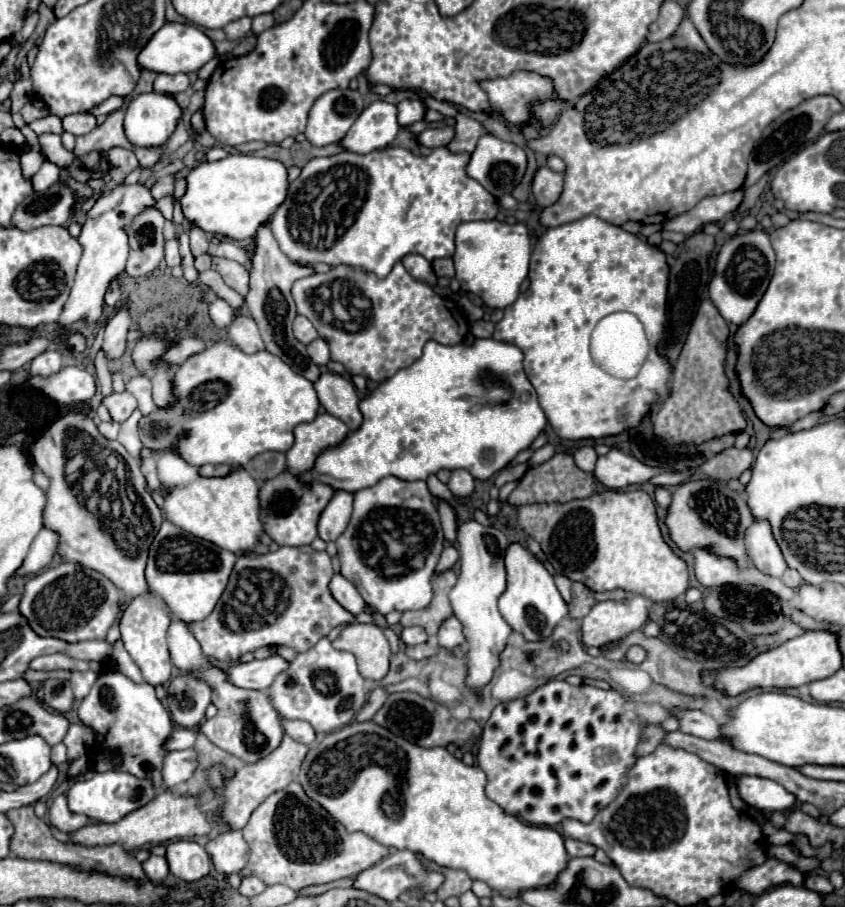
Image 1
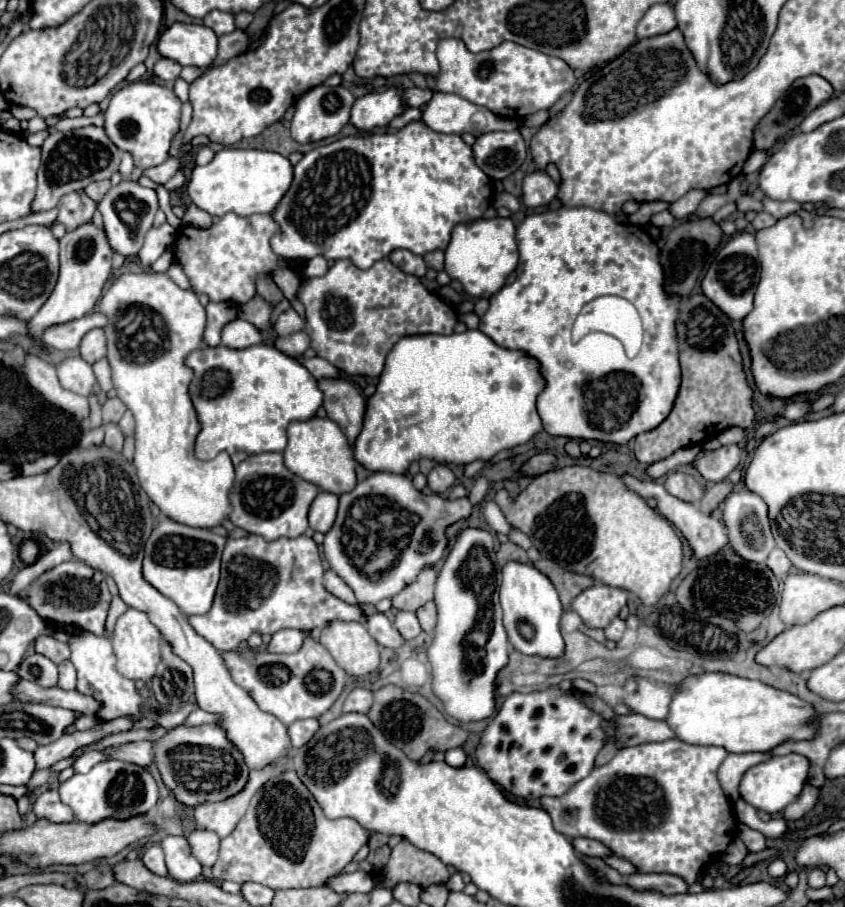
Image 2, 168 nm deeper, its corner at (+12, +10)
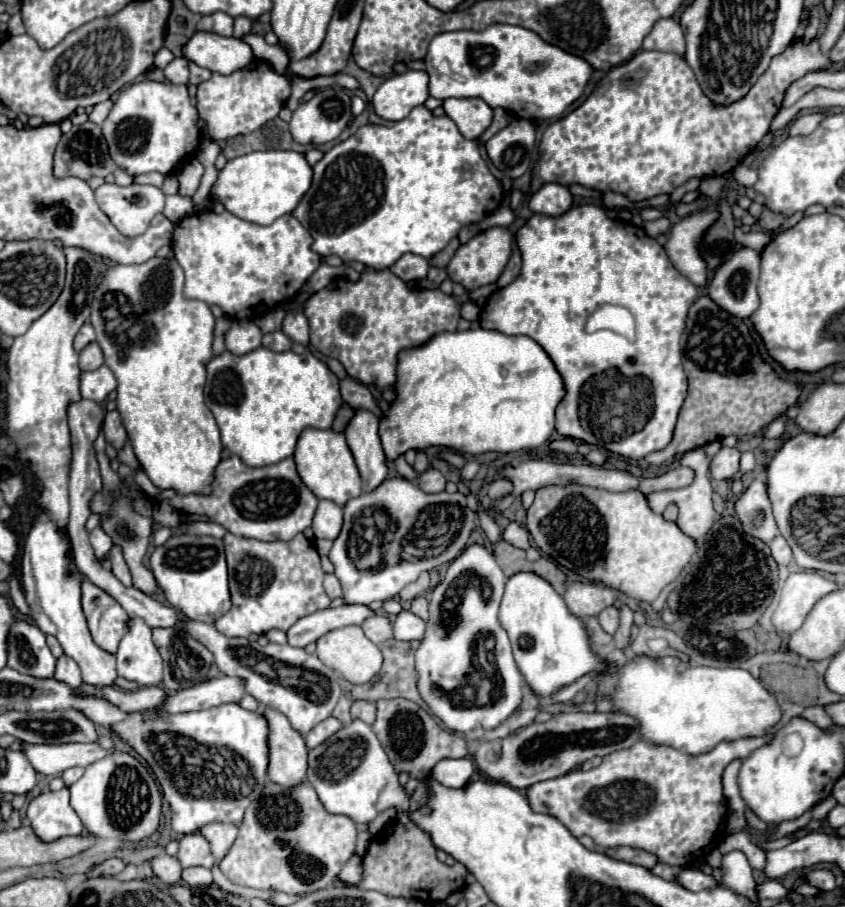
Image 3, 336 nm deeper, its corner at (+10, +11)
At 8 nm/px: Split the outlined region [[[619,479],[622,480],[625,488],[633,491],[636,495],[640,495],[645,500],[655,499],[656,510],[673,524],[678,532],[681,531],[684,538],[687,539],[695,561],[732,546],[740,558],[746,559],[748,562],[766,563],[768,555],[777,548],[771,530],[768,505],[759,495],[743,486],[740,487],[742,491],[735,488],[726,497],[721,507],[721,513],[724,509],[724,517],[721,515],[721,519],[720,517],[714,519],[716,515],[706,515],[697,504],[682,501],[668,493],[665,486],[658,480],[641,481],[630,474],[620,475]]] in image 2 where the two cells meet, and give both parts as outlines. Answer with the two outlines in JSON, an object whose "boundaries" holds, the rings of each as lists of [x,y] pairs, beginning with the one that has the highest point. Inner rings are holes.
{"boundaries":[[[[628,474],[620,475],[619,479],[630,491],[640,495],[640,497],[648,500],[649,498],[655,499],[657,504],[657,509],[664,518],[668,520],[678,532],[681,531],[684,538],[687,539],[688,544],[693,552],[693,558],[695,561],[702,559],[704,557],[709,557],[723,551],[725,547],[729,547],[729,539],[727,537],[727,530],[725,530],[725,524],[723,524],[722,519],[714,519],[716,515],[710,514],[706,515],[702,510],[699,509],[697,504],[688,503],[674,497],[674,495],[666,491],[665,486],[658,480],[647,480],[641,481],[636,477]]],[[[743,486],[740,488],[742,491],[738,491],[739,488],[732,490],[721,507],[721,513],[724,509],[724,517],[721,515],[721,519],[727,530],[729,546],[748,562],[766,563],[768,555],[777,548],[771,530],[768,505],[753,491]]]]}

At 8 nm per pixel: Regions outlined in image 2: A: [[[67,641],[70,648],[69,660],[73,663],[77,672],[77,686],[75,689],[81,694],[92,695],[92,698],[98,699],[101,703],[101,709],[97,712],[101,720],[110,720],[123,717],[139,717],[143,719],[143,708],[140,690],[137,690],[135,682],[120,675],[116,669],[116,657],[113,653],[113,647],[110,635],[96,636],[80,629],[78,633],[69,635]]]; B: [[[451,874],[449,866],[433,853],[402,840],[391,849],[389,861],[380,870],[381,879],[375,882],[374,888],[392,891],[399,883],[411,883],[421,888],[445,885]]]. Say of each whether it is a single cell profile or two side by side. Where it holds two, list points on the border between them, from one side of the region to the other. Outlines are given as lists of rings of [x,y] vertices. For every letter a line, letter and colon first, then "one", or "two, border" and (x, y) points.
A: one
B: one

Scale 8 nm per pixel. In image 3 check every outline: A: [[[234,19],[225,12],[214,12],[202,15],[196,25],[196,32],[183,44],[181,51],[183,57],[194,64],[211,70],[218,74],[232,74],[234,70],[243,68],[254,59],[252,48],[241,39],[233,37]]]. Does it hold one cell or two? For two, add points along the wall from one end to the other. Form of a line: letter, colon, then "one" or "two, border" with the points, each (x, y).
A: two, border (197, 31), (214, 31), (221, 35), (232, 37)

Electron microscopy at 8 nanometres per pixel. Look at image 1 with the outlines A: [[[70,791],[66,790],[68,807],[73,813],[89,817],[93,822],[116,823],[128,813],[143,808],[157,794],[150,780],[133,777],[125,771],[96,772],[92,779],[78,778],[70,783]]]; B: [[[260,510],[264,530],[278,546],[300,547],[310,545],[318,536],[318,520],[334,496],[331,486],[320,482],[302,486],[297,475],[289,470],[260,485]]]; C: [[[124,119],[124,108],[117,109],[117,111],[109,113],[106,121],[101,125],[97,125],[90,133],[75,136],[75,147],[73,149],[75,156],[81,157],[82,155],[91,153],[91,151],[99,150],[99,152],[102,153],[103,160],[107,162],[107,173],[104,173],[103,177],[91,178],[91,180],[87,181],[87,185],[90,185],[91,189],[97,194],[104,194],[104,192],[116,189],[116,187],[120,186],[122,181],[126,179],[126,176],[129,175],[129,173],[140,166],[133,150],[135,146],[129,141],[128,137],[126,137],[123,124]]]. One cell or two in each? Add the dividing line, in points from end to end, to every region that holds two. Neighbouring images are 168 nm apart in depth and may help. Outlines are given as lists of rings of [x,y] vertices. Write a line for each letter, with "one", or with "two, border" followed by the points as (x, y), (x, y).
A: one
B: one
C: two, border (132, 150), (116, 145), (102, 153)

